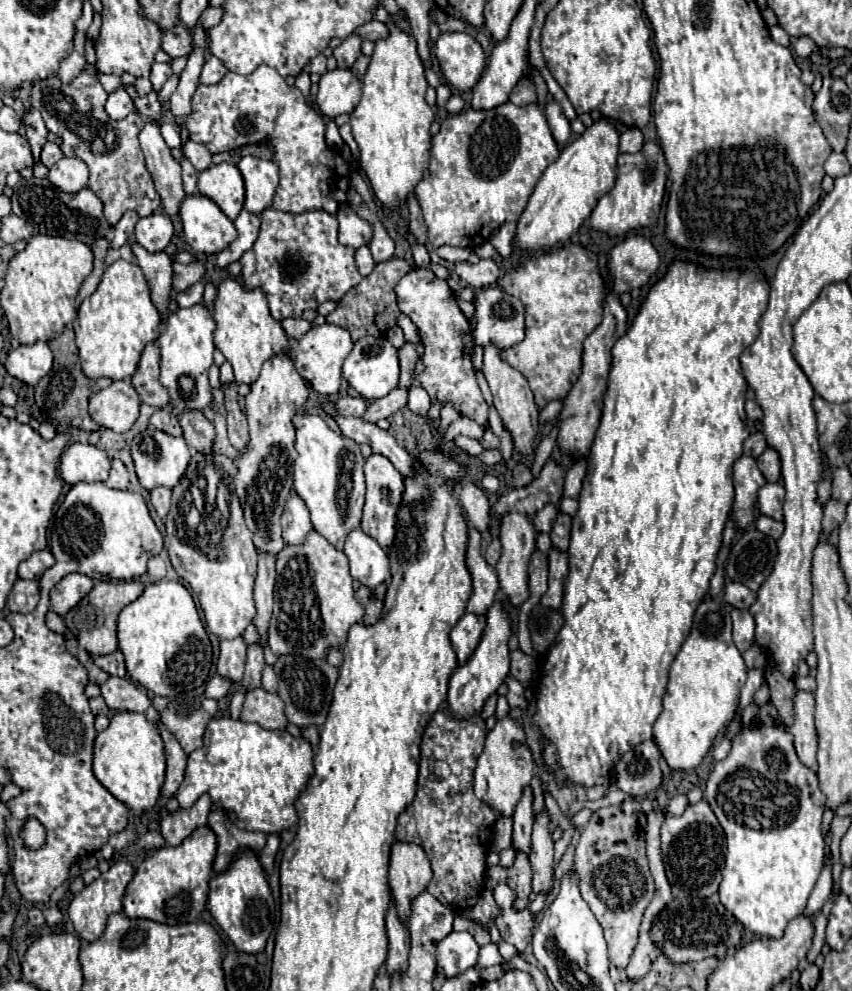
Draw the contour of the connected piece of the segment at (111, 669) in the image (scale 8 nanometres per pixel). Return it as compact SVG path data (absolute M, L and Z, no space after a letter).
M115 650L113 654L107 654L107 656L95 656L93 662L103 668L107 674L111 676L125 676L127 670L125 670L125 660L123 660L123 654L121 650Z

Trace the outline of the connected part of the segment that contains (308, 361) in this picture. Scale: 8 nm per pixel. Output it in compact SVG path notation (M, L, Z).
M321 324L311 328L301 340L295 342L297 346L293 346L295 352L295 366L299 370L299 374L303 376L303 380L319 394L323 396L333 396L339 392L341 386L341 364L345 360L345 356L351 352L353 348L353 340L349 336L349 332L341 326L333 326L333 324Z

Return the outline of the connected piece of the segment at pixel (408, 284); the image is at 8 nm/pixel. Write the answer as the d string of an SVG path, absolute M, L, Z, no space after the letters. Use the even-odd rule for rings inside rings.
M415 268L413 272L401 278L395 292L397 292L399 310L405 312L417 324L421 344L425 348L425 354L421 358L425 364L425 370L419 376L421 386L429 392L431 398L441 400L441 404L449 400L461 410L461 414L467 414L481 426L487 426L489 406L477 386L475 368L471 364L471 354L475 346L473 330L471 330L469 320L461 312L447 282L437 278L431 270Z

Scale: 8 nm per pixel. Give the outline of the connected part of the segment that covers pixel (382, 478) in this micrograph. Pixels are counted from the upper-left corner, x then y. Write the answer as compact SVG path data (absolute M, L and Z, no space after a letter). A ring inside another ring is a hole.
M371 454L365 462L365 480L367 480L367 496L365 496L361 528L365 534L375 538L383 550L389 550L395 536L397 506L401 502L403 478L401 474L397 474L397 468L393 466L393 462L389 462L389 458L385 458L383 454Z

